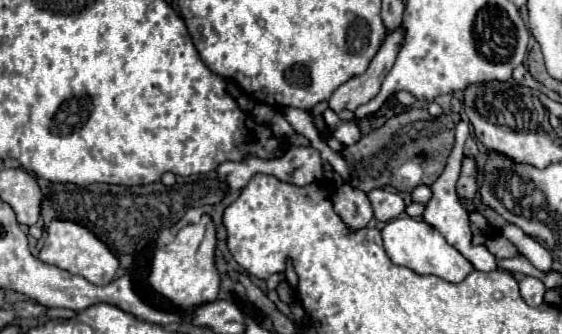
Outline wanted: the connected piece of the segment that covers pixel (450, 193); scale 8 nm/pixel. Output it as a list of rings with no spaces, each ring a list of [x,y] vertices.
[[[460,122],[456,126],[456,144],[454,144],[454,150],[446,162],[446,168],[444,172],[440,174],[440,178],[432,184],[432,190],[434,190],[434,196],[432,200],[426,204],[426,212],[424,212],[424,220],[434,226],[450,246],[454,246],[472,266],[474,270],[482,270],[482,272],[490,272],[490,270],[496,270],[496,258],[488,252],[486,246],[482,244],[474,244],[472,242],[472,230],[470,230],[470,224],[468,224],[468,214],[466,210],[460,206],[458,202],[458,194],[456,194],[456,182],[458,182],[458,176],[460,176],[460,170],[462,170],[462,158],[464,158],[464,142],[468,138],[468,124],[466,122]]]

